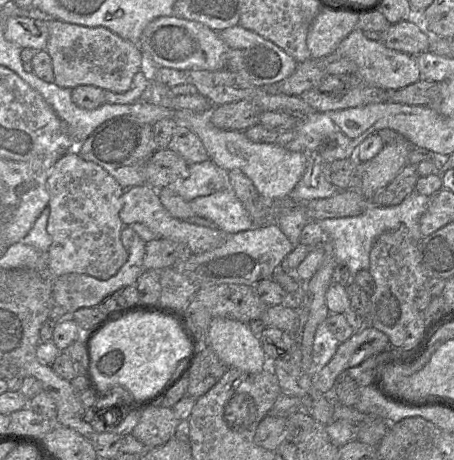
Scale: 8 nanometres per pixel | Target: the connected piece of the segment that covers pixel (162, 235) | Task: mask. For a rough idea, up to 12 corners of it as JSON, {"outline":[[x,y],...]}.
{"outline":[[147,184],[125,190],[124,226],[143,224],[158,239],[186,244],[191,254],[218,247],[219,228],[174,218]]}

